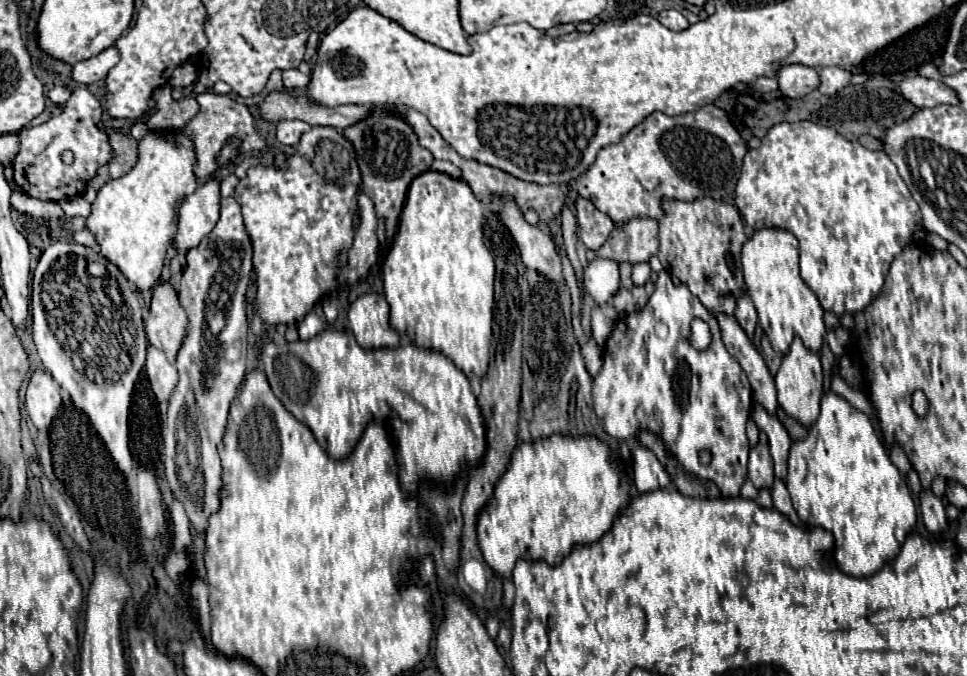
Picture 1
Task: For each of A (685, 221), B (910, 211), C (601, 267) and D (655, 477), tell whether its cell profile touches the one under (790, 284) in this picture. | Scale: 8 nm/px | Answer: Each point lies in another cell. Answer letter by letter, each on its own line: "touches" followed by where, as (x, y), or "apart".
A: touches (741, 263)
B: touches (798, 261)
C: apart
D: apart

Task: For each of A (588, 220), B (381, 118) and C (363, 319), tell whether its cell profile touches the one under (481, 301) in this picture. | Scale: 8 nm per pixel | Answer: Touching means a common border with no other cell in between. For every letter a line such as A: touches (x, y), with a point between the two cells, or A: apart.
A: apart
B: touches (404, 204)
C: touches (388, 316)

